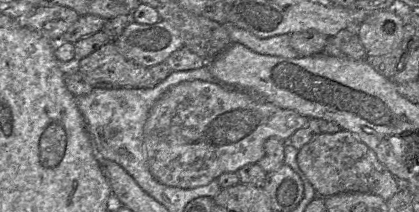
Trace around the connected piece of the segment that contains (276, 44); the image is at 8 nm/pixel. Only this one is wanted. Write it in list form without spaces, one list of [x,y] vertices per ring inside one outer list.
[[[226,22],[222,25],[226,28],[231,43],[242,44],[255,53],[287,59],[299,57],[299,53],[292,49],[289,44],[290,35],[259,38],[251,32],[241,29],[232,23]]]

